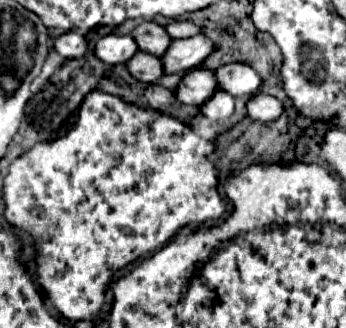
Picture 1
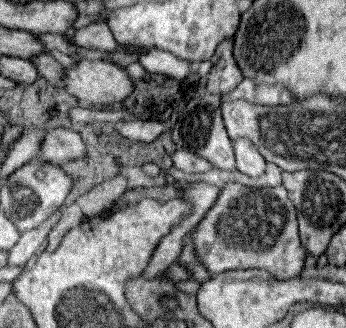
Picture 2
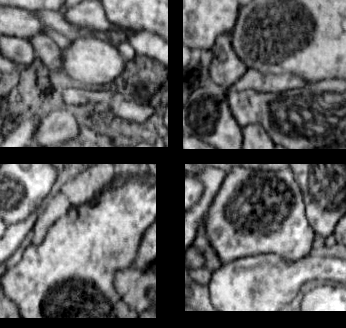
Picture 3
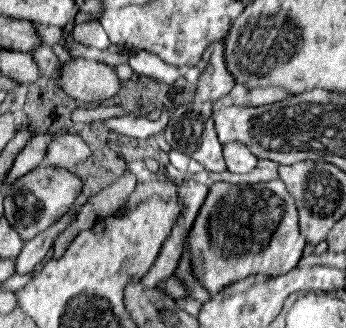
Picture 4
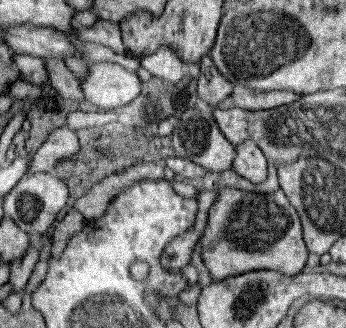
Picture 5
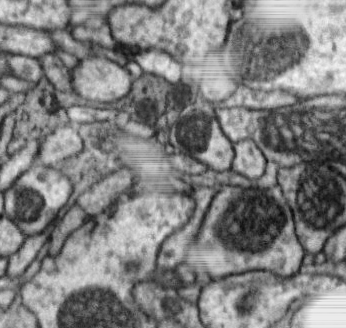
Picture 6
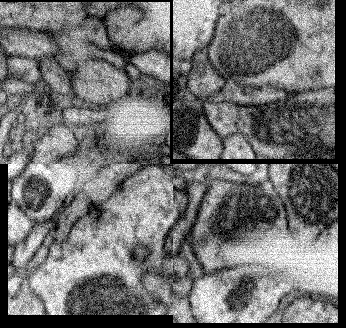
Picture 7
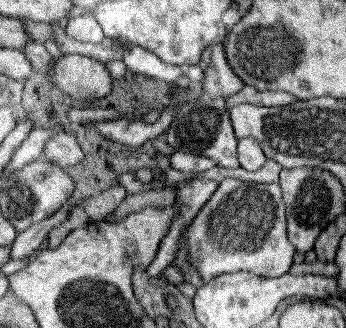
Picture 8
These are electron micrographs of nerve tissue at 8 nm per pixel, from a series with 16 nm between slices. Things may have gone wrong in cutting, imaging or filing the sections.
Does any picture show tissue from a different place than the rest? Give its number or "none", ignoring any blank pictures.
1

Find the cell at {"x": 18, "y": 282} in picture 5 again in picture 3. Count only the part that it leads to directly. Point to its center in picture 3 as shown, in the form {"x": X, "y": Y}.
{"x": 11, "y": 243}

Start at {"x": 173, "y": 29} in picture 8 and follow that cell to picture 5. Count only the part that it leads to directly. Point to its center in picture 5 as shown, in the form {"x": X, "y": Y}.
{"x": 189, "y": 18}

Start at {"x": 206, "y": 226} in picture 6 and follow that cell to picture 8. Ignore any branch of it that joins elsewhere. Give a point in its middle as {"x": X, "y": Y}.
{"x": 239, "y": 226}

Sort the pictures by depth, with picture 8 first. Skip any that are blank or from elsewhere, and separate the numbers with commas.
8, 4, 2, 3, 6, 7, 5

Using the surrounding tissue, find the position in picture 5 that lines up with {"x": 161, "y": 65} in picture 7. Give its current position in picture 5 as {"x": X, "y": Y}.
{"x": 167, "y": 65}

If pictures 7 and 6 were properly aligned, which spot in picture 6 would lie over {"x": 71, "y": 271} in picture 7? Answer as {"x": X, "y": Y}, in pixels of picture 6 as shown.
{"x": 64, "y": 284}

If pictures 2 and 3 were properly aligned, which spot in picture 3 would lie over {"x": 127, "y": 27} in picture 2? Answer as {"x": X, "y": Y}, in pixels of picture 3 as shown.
{"x": 118, "y": 5}

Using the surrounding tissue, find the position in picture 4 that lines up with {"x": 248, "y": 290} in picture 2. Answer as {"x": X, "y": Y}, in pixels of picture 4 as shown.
{"x": 246, "y": 301}

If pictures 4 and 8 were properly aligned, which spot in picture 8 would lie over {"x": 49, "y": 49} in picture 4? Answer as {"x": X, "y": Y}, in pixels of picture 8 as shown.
{"x": 41, "y": 46}

